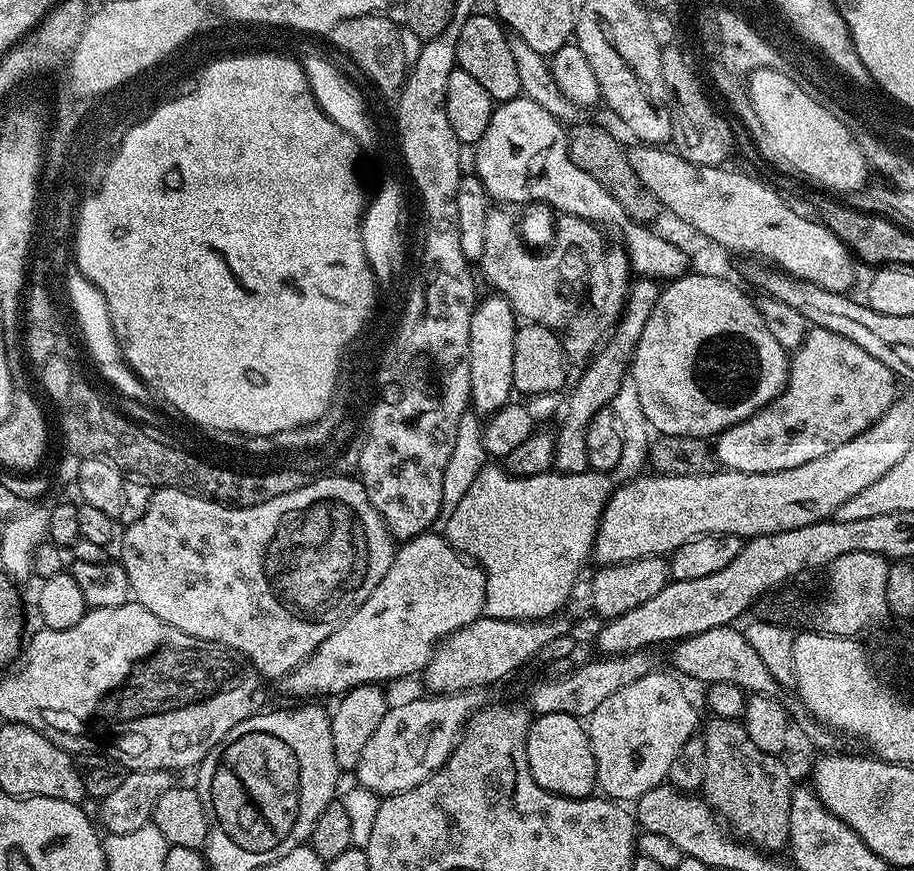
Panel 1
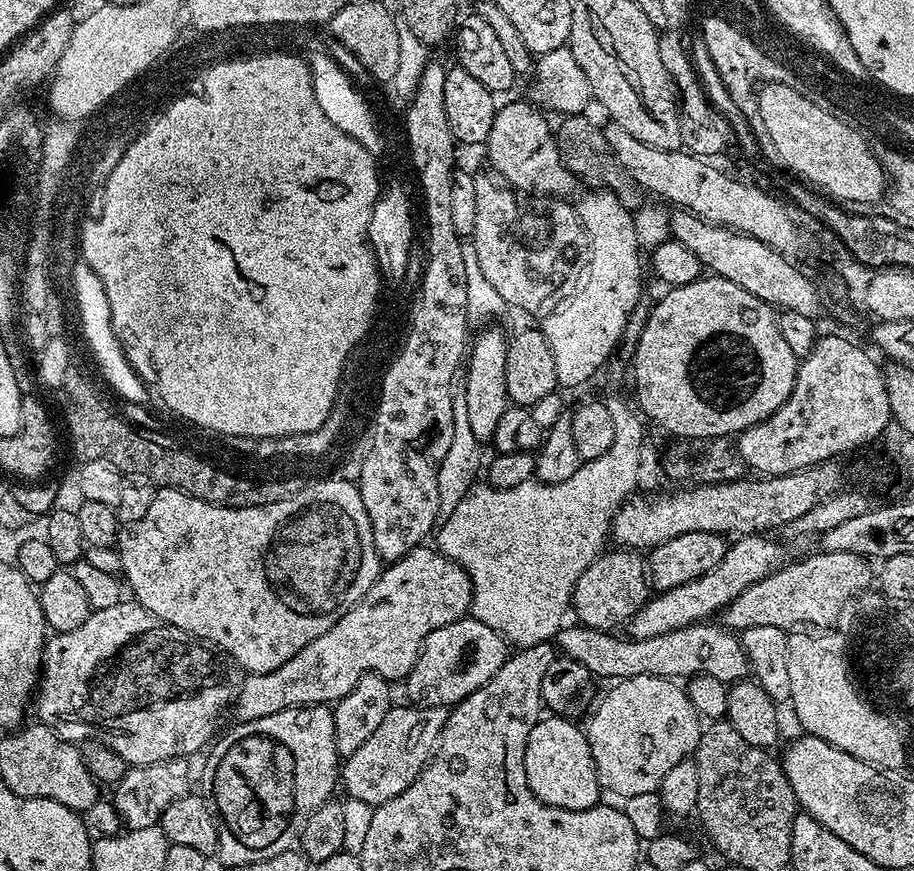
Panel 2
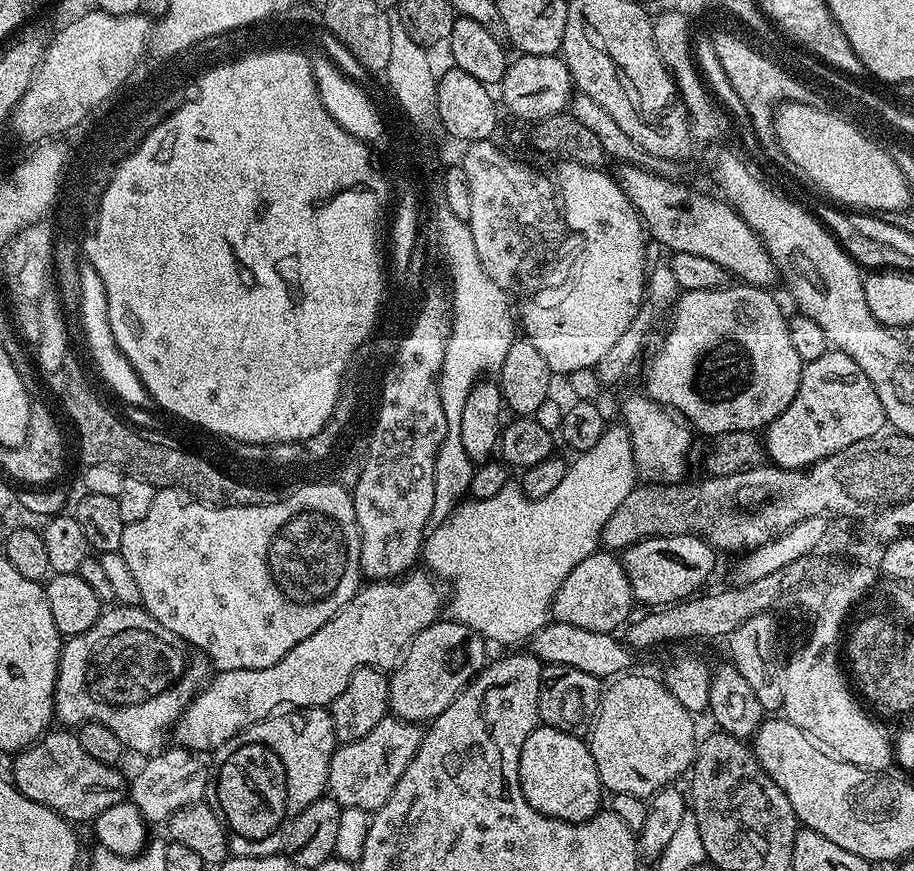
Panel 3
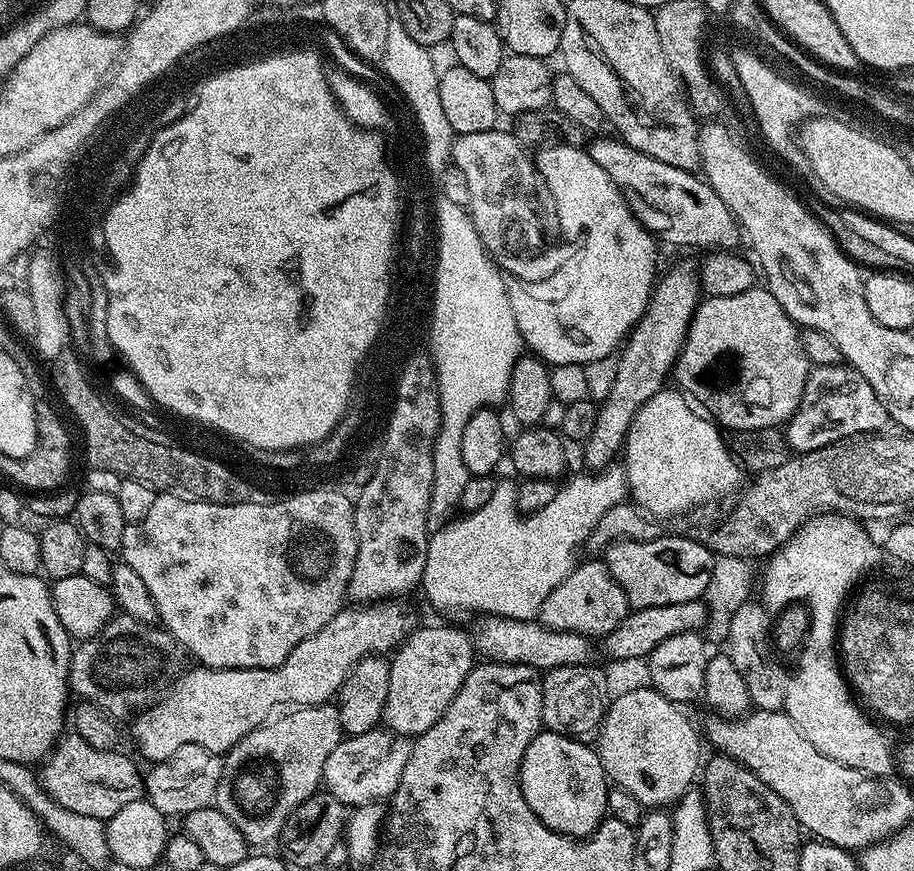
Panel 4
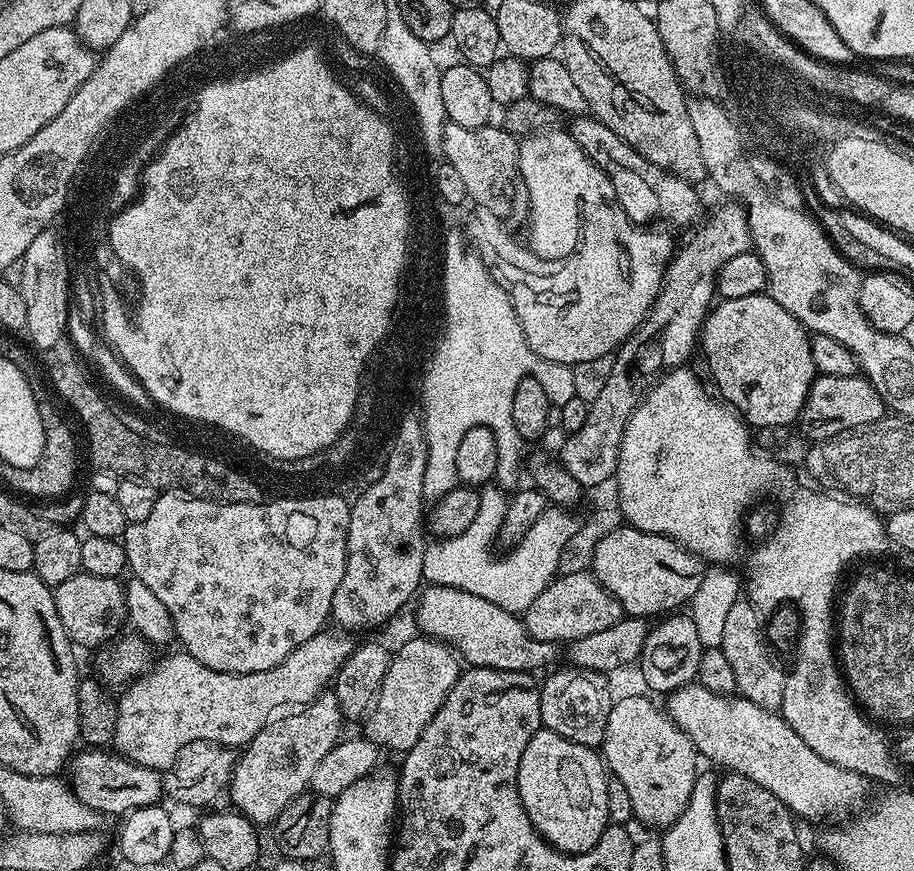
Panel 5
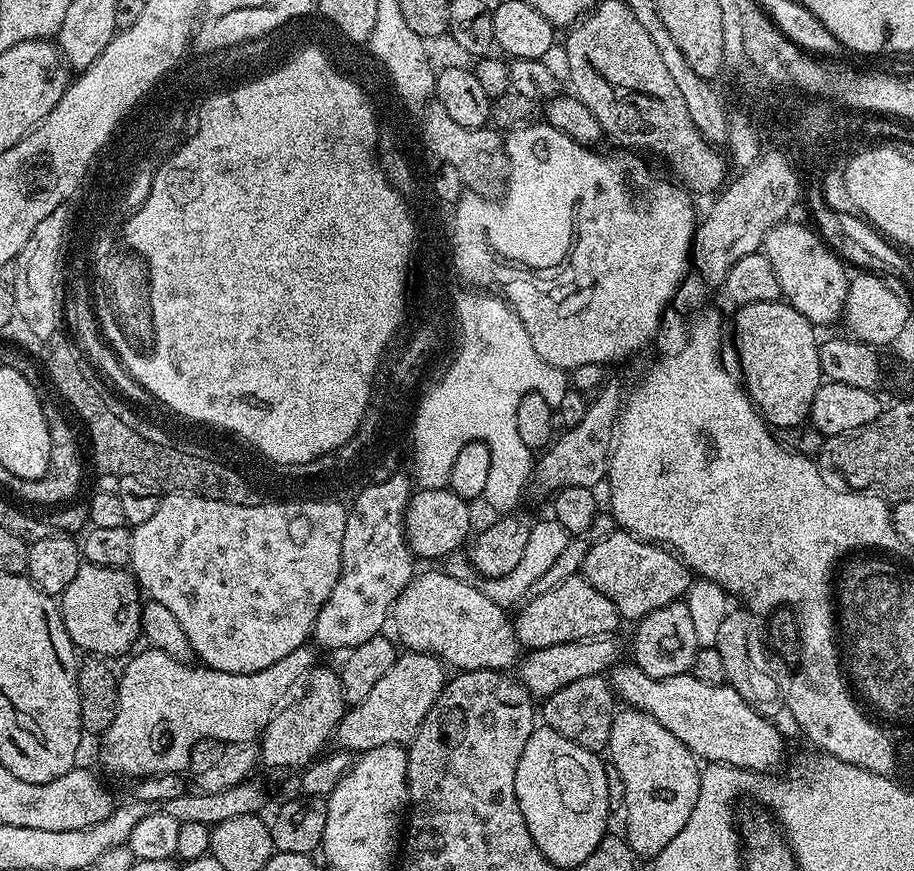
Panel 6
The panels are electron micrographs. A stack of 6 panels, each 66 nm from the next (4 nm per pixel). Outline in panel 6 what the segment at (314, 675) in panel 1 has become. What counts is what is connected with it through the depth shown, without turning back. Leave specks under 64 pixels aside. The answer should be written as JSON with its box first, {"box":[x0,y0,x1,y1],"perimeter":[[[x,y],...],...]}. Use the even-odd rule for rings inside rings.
{"box":[99,646,317,776],"perimeter":[[[151,646],[145,649],[119,673],[118,710],[99,741],[100,760],[116,776],[180,774],[189,767],[192,748],[203,740],[255,741],[289,699],[288,691],[317,663],[317,653],[305,646],[278,658],[266,670],[230,674],[176,660]]]}

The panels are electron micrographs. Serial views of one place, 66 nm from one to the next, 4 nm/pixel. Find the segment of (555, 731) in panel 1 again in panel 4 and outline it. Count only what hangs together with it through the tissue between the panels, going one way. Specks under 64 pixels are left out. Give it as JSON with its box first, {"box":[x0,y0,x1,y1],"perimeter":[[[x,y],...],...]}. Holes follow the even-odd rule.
{"box":[519,730,610,838],"perimeter":[[[542,730],[526,746],[526,754],[520,763],[519,777],[526,806],[530,806],[530,810],[534,810],[537,818],[550,830],[561,832],[563,836],[587,838],[606,819],[610,781],[604,774],[604,767],[600,757],[596,755],[595,747],[589,746],[585,741],[571,740],[557,732]]]}

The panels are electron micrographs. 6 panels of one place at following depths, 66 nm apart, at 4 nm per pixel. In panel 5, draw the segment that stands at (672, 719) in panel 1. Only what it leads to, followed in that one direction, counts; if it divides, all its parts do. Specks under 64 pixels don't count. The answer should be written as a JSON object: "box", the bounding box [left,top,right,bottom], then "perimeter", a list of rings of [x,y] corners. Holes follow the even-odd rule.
{"box":[602,696,698,830],"perimeter":[[[644,696],[619,697],[606,721],[602,759],[607,771],[630,793],[637,821],[666,830],[686,810],[698,775],[698,753],[661,705]]]}

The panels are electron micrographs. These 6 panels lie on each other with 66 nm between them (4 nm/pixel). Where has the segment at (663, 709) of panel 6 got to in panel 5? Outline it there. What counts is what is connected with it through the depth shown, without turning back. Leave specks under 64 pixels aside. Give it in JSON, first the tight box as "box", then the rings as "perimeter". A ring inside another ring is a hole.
{"box":[667,682,869,822],"perimeter":[[[699,682],[682,686],[671,693],[667,700],[668,717],[682,730],[682,734],[686,734],[686,738],[690,738],[703,759],[705,756],[706,759],[721,764],[728,772],[737,772],[750,778],[750,782],[758,782],[762,790],[770,790],[770,794],[774,794],[774,798],[778,798],[797,817],[820,820],[823,816],[837,816],[837,821],[844,822],[855,817],[865,807],[863,804],[868,796],[869,779],[819,757],[787,724],[780,712],[762,710],[762,706],[754,706],[754,702],[741,695],[714,694]]]}

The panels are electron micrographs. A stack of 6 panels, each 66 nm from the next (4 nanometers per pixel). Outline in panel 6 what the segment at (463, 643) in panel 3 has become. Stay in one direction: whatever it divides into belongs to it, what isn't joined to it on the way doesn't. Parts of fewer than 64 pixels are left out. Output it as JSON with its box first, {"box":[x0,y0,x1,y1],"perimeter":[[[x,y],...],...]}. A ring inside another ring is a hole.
{"box":[334,651,446,754],"perimeter":[[[405,651],[397,655],[394,666],[390,666],[390,670],[382,674],[381,680],[374,685],[374,690],[370,690],[370,694],[366,694],[366,698],[362,698],[360,704],[353,704],[345,711],[334,733],[335,747],[349,754],[359,754],[387,744],[407,745],[416,736],[416,731],[422,726],[426,714],[430,714],[430,706],[434,706],[438,694],[444,689],[444,671],[446,668],[440,657],[431,656],[428,652]]]}

